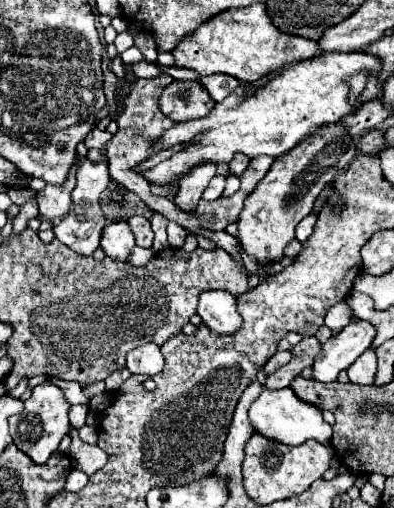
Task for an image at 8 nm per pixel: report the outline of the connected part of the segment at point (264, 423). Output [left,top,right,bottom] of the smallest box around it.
[249,387,331,445]

